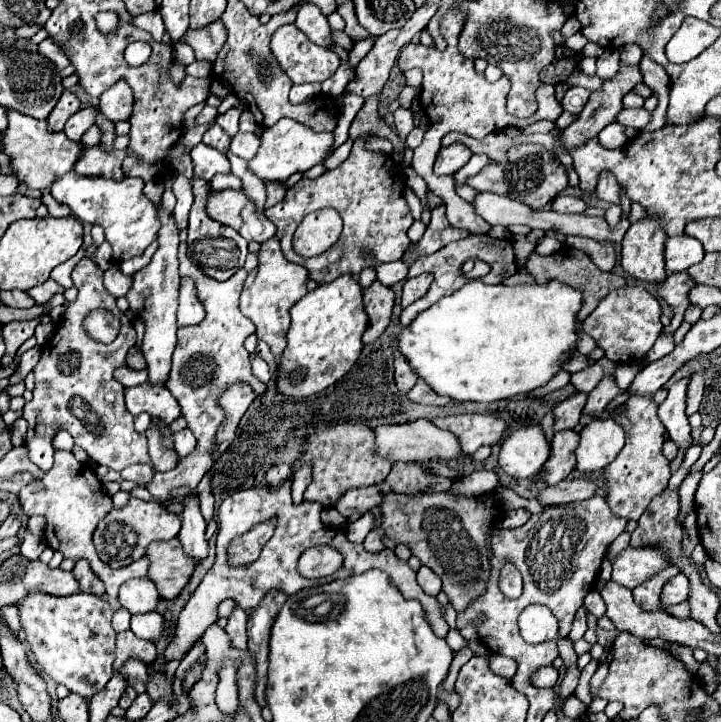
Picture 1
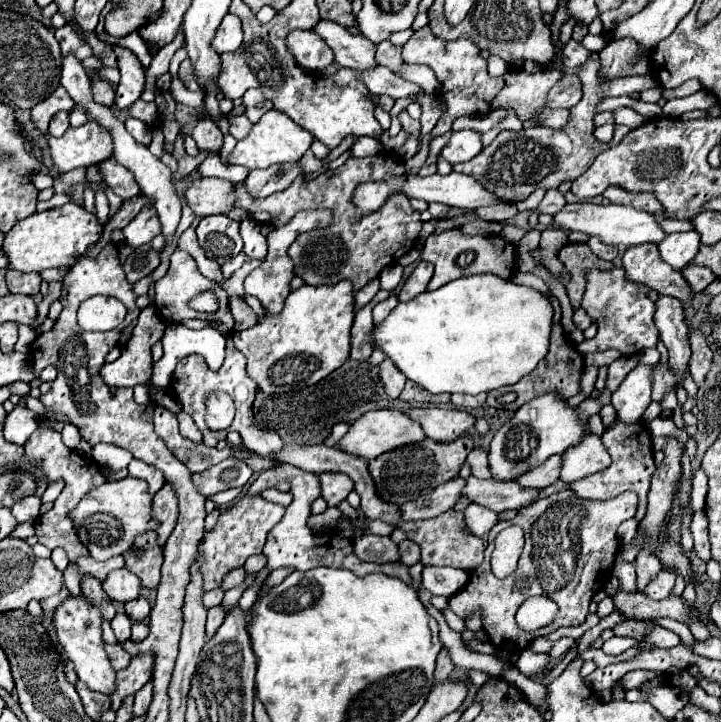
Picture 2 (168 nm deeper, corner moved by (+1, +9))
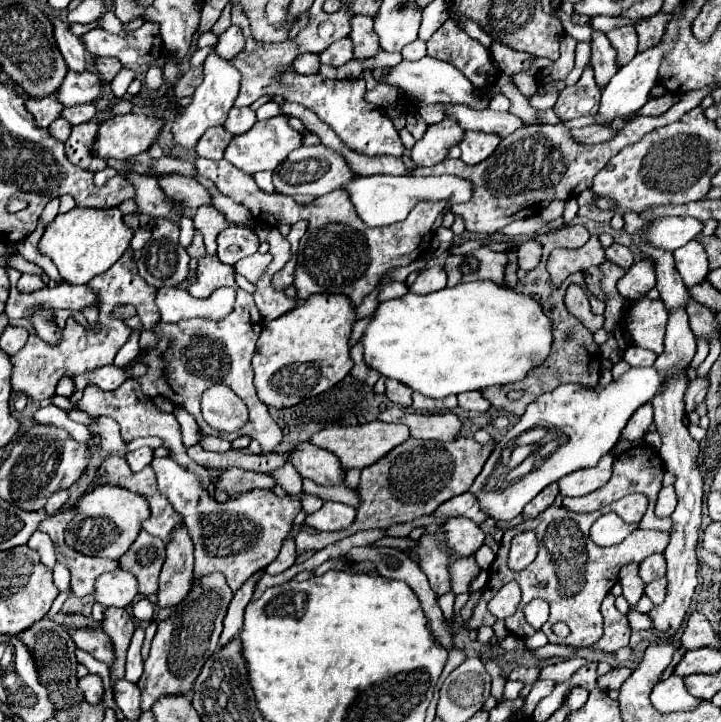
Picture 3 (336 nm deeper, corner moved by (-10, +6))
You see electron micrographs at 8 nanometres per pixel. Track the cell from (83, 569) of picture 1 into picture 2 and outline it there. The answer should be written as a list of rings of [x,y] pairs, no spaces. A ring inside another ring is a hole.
[[[84,576],[84,580],[80,582],[80,588],[82,588],[82,594],[88,596],[88,600],[92,600],[92,604],[100,608],[104,620],[112,620],[116,616],[116,608],[112,606],[112,600],[104,596],[104,588],[100,580],[96,580],[94,576]]]

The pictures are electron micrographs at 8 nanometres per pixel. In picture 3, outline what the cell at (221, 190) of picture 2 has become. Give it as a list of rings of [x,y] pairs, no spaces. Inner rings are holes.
[[[169,175],[169,177],[159,177],[157,179],[159,187],[163,193],[177,203],[183,203],[187,207],[201,207],[201,205],[211,205],[211,195],[209,191],[195,179],[191,177],[181,177],[181,175]]]

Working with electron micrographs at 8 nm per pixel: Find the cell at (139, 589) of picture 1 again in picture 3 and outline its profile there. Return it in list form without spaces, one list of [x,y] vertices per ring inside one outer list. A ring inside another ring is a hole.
[[[123,569],[103,573],[95,581],[93,597],[103,607],[127,607],[137,597],[137,579]]]

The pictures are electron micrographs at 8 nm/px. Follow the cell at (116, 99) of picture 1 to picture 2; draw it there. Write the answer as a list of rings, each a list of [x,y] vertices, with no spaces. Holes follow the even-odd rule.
[[[94,80],[92,82],[92,94],[94,94],[94,100],[98,104],[104,104],[104,106],[112,106],[114,98],[116,98],[114,86],[106,80]]]

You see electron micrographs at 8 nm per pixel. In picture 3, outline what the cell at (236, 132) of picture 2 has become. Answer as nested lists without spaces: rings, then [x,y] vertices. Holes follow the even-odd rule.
[[[233,107],[225,119],[225,129],[231,133],[231,135],[241,135],[241,133],[247,133],[253,125],[255,125],[255,111],[245,107],[245,109],[237,109]]]

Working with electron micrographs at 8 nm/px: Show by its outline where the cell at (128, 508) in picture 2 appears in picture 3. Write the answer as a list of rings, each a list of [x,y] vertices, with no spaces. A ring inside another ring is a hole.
[[[97,487],[85,493],[75,509],[77,513],[65,531],[65,543],[83,555],[107,557],[115,561],[131,547],[135,535],[141,531],[141,523],[149,517],[147,499],[123,487]]]

